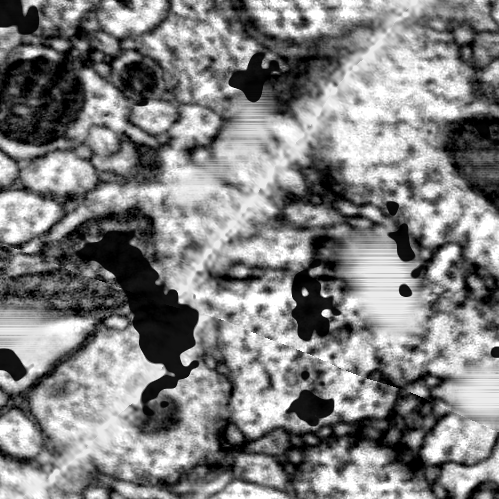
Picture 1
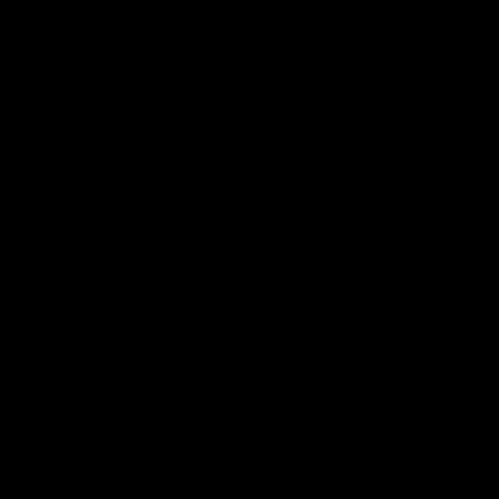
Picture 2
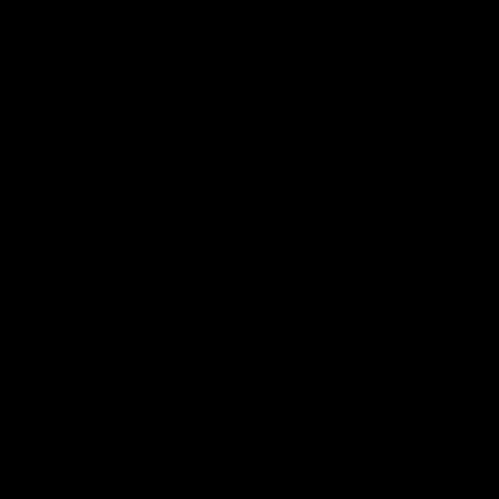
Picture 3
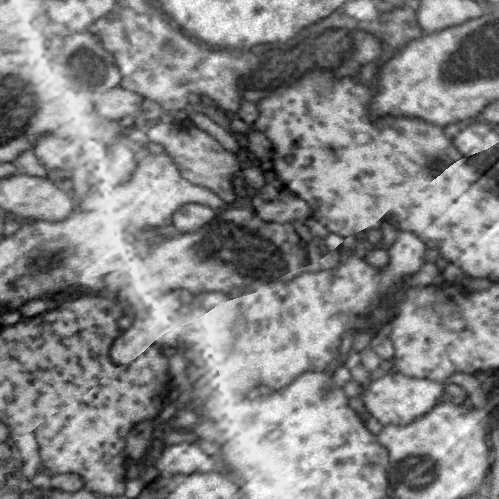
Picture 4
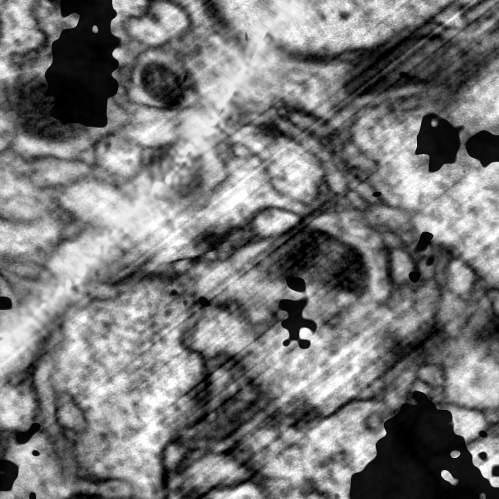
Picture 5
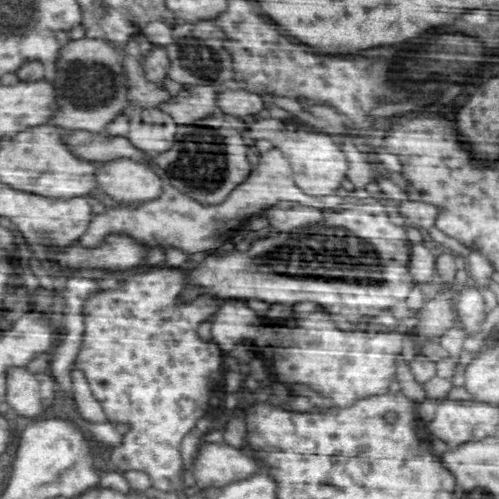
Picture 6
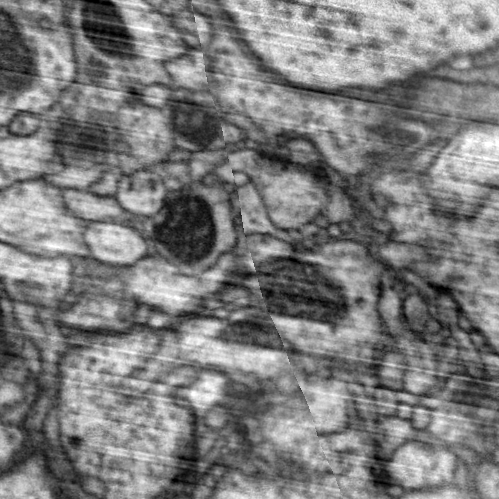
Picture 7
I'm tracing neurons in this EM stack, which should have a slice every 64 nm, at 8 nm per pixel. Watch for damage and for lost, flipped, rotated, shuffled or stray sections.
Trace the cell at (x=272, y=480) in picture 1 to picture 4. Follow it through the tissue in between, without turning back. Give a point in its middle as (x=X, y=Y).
(x=185, y=459)

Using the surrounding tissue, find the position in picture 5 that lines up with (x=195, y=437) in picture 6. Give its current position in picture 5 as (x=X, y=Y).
(x=179, y=445)

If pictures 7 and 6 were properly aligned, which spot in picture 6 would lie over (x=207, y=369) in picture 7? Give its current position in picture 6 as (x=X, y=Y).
(x=230, y=303)

